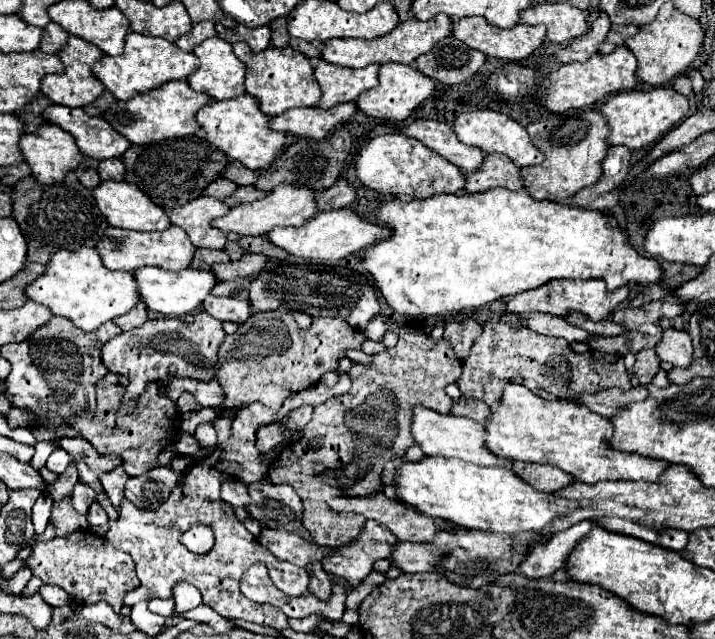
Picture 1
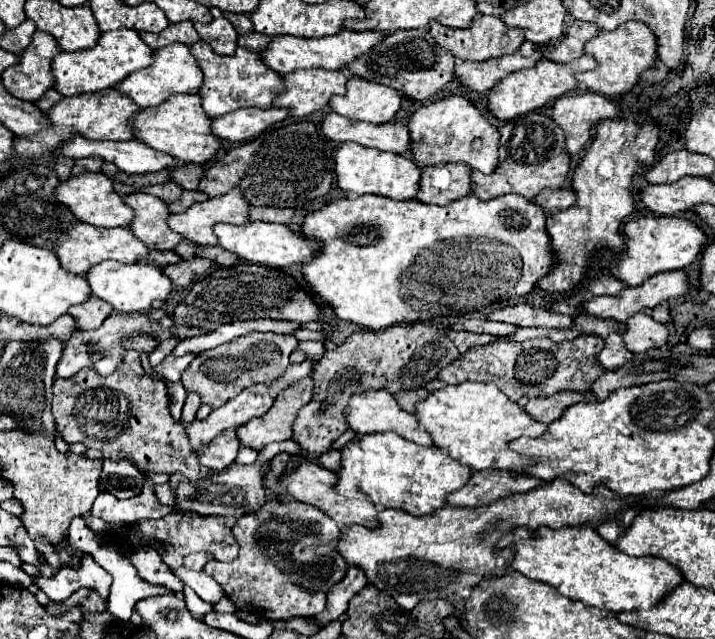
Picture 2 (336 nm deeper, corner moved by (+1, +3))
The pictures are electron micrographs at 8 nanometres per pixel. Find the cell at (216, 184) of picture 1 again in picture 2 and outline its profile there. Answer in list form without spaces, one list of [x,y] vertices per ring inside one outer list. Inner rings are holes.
[[[162,183],[162,185],[152,185],[152,187],[146,187],[144,193],[150,193],[150,195],[156,195],[158,199],[162,199],[164,203],[170,203],[170,201],[176,201],[180,197],[184,189],[178,187],[176,183]]]

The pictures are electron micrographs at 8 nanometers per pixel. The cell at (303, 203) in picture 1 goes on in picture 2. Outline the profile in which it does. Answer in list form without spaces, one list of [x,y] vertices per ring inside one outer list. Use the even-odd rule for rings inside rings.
[[[236,187],[226,195],[194,203],[184,213],[170,215],[166,225],[196,245],[216,245],[216,237],[212,233],[214,223],[248,223],[248,209],[250,203],[240,195],[240,189]]]

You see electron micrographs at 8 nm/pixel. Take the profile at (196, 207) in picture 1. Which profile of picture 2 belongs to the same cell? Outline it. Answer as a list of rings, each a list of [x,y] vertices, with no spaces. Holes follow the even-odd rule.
[[[132,193],[124,197],[124,203],[134,211],[134,219],[128,229],[134,233],[134,237],[144,241],[148,249],[170,251],[182,241],[178,233],[168,229],[166,217],[170,213],[166,209],[166,203],[158,201],[158,197],[146,193]]]

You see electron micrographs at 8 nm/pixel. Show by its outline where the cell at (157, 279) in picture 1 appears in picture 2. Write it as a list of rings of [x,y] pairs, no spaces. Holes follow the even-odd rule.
[[[102,261],[88,269],[86,281],[94,297],[110,303],[116,311],[122,313],[148,313],[152,301],[164,301],[172,291],[172,281],[158,267],[140,263],[126,265],[118,261]]]

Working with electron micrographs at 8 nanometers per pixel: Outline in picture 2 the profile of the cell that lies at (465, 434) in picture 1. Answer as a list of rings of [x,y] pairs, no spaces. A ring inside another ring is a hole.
[[[386,389],[356,393],[354,397],[350,397],[350,403],[346,407],[346,415],[344,417],[346,417],[348,429],[352,429],[352,431],[356,431],[360,435],[364,435],[364,433],[376,433],[376,431],[394,431],[400,437],[404,437],[408,441],[414,441],[418,445],[424,445],[424,447],[432,445],[430,435],[426,431],[418,429],[416,417],[410,415],[410,413],[406,413]]]

